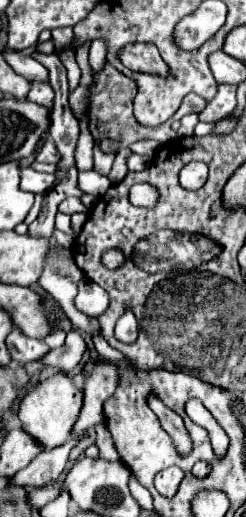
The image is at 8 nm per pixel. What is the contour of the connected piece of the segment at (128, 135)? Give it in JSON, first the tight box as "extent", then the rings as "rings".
{"extent":[90,64,208,152],"rings":[[[110,64],[104,66],[104,70],[100,74],[94,74],[94,84],[92,84],[92,110],[90,110],[90,130],[92,130],[92,136],[96,142],[100,142],[102,150],[104,152],[110,152],[110,150],[118,150],[118,148],[124,148],[136,140],[144,140],[144,138],[150,138],[150,140],[156,140],[156,142],[170,142],[177,138],[177,133],[171,129],[171,124],[174,120],[180,120],[182,116],[186,114],[192,114],[192,112],[200,112],[204,110],[204,106],[208,104],[204,98],[200,98],[198,94],[188,94],[180,108],[176,110],[176,114],[172,118],[159,126],[142,126],[136,116],[134,116],[134,96],[136,96],[138,88],[136,88],[136,82],[124,74],[120,74],[118,70],[114,70]]]}

